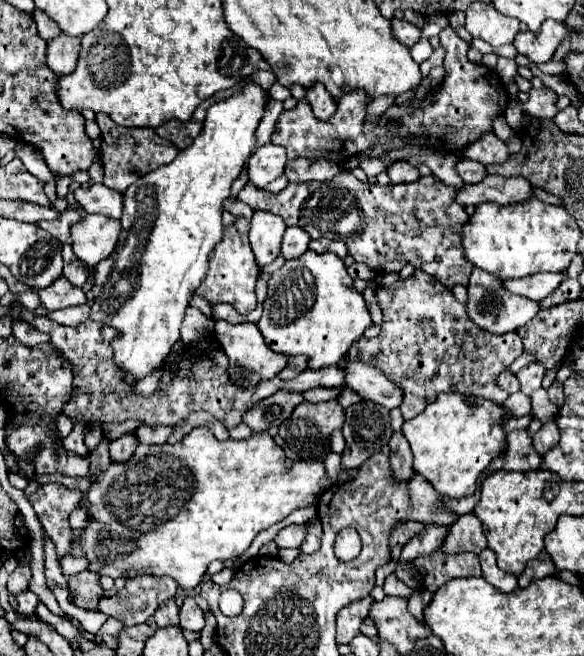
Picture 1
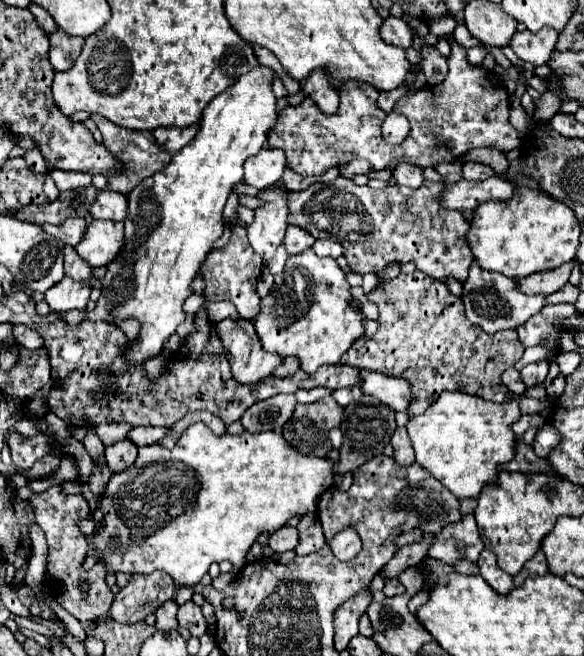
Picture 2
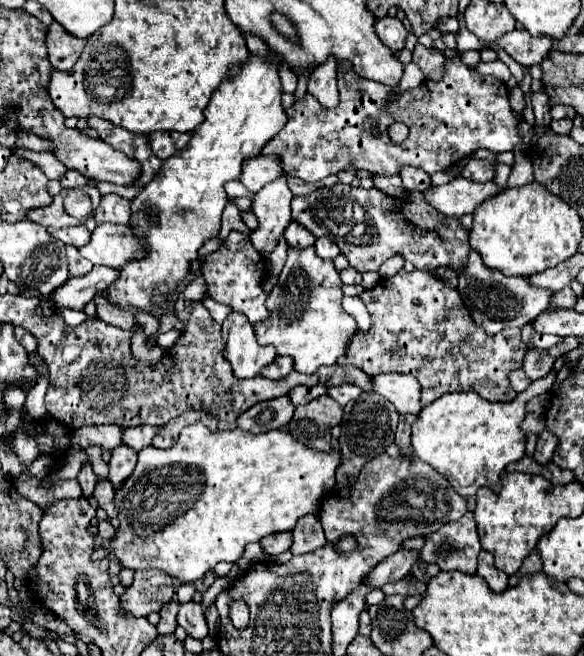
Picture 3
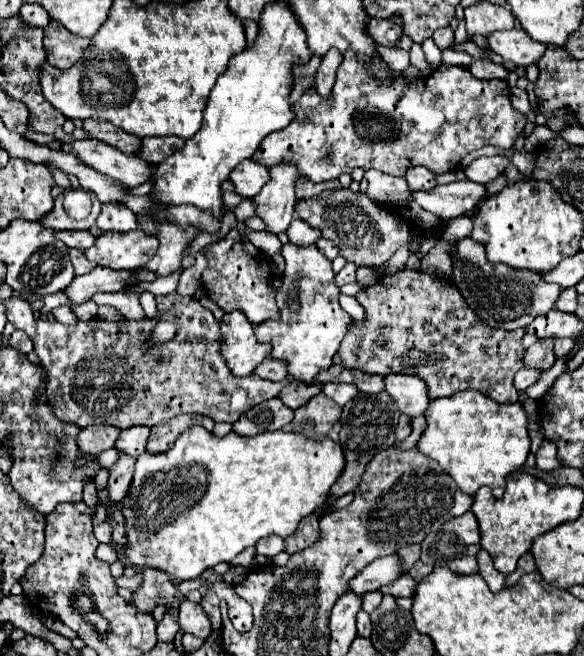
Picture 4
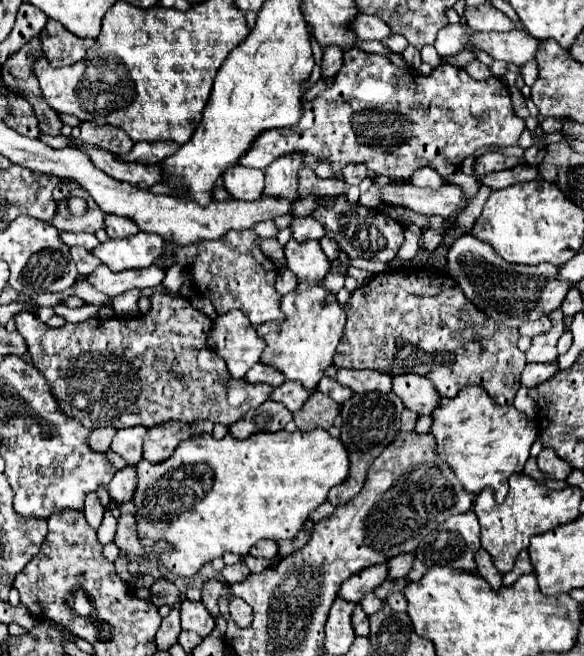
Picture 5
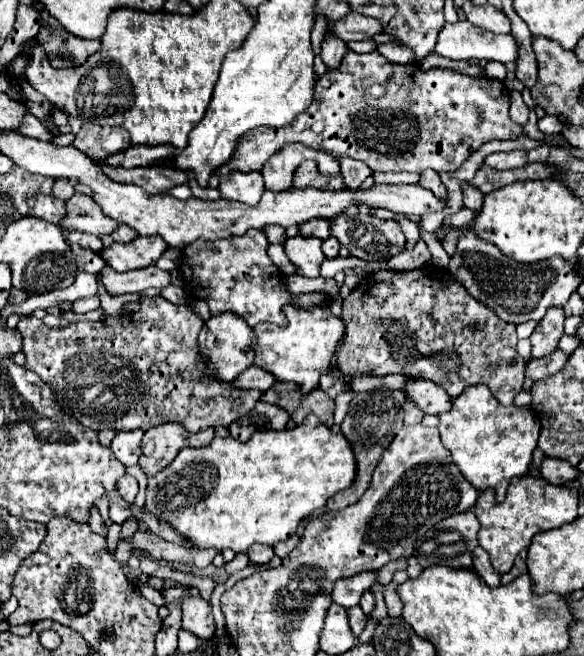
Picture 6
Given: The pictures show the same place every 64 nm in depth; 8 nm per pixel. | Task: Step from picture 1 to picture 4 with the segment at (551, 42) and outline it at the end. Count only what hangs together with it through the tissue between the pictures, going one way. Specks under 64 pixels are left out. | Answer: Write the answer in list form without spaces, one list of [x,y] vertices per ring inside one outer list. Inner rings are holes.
[[[514,28],[508,32],[492,32],[486,36],[488,48],[494,50],[504,60],[514,62],[516,66],[528,66],[540,60],[546,44],[536,42],[528,36],[526,30]]]

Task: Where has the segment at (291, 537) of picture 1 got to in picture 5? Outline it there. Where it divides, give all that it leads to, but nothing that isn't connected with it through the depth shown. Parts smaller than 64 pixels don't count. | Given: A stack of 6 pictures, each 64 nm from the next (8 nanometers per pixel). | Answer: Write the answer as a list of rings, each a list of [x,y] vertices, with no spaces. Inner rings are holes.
[[[260,540],[258,544],[254,544],[254,548],[250,548],[250,556],[274,560],[278,556],[278,544],[274,540]]]

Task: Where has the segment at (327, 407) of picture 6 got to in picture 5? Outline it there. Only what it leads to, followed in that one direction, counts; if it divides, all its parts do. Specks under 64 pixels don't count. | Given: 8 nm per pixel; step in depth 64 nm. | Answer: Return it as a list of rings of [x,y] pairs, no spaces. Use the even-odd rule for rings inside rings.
[[[314,392],[306,402],[304,406],[294,414],[294,422],[298,428],[324,428],[328,430],[334,422],[334,418],[338,416],[340,412],[340,406],[330,400],[330,396],[322,394],[322,392]]]

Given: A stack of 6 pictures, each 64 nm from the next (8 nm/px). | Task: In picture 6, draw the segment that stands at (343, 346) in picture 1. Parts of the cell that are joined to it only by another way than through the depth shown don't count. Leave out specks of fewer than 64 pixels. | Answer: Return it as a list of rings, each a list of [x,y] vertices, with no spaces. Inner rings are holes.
[[[294,236],[288,238],[284,244],[284,250],[292,264],[298,266],[298,272],[308,278],[316,278],[320,274],[320,264],[324,262],[322,254],[322,240],[320,238],[306,238],[306,236]],[[294,304],[286,306],[288,326],[278,328],[276,324],[258,324],[254,328],[254,366],[270,372],[276,382],[294,382],[302,394],[318,388],[318,378],[330,372],[330,358],[336,344],[344,336],[344,322],[336,318],[330,308],[298,310]]]

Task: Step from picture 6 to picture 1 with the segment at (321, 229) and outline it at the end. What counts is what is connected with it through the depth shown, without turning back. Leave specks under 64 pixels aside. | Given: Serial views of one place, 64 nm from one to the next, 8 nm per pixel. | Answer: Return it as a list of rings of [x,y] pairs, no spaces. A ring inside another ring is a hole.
[[[294,226],[286,228],[284,240],[282,240],[282,256],[286,260],[302,256],[308,250],[308,242],[310,242],[310,236],[306,236],[302,228],[294,228]]]

